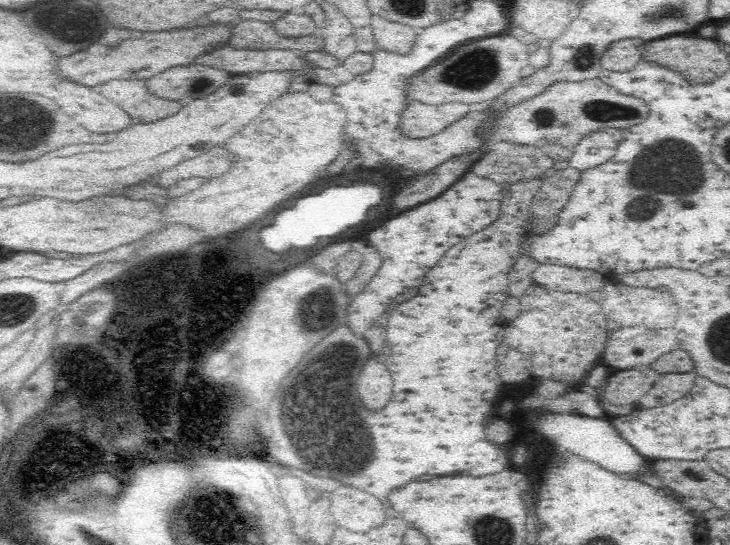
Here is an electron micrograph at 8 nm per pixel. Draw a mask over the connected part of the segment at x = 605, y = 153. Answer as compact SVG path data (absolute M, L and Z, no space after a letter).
M598 136L583 137L575 146L565 163L572 168L584 170L584 168L592 168L594 165L606 162L610 156L614 156L613 142L608 139L603 139Z

